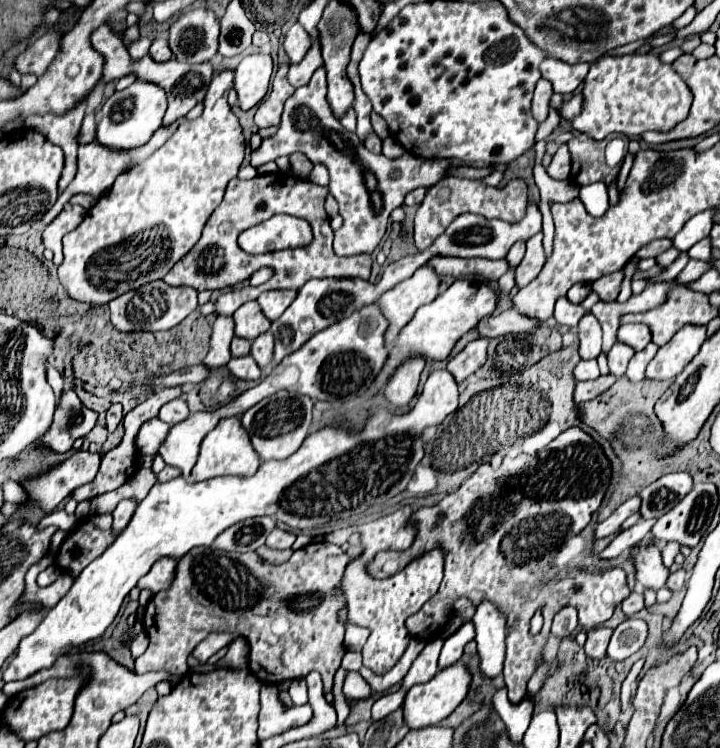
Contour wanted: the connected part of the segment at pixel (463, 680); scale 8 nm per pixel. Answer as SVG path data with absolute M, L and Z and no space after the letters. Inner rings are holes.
M456 662L454 666L450 668L444 668L440 670L430 682L426 684L416 684L408 690L406 698L404 698L404 704L402 704L402 710L404 710L404 722L410 730L420 730L420 728L426 728L426 726L436 726L440 724L444 718L448 718L454 708L466 698L468 694L468 686L470 686L470 674L466 670L464 664Z

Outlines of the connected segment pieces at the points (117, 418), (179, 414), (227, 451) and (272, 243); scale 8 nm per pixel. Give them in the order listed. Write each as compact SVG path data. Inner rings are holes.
M114 404L106 414L106 430L114 432L120 422L122 422L122 404Z
M180 398L164 404L164 406L160 408L160 414L158 414L158 418L164 420L164 422L168 422L168 424L178 424L178 422L186 420L188 416L190 416L188 404L186 404L184 400L180 400Z
M238 416L222 418L216 424L216 428L202 440L200 456L198 456L196 466L192 468L190 480L200 482L200 480L214 478L214 476L226 476L226 474L230 474L230 476L250 476L258 470L258 466L260 466L258 454L254 452L250 438L248 438L248 432L240 424L240 418Z
M278 214L270 220L244 230L238 238L242 250L250 254L266 254L284 248L298 248L306 246L312 240L312 228L306 220Z

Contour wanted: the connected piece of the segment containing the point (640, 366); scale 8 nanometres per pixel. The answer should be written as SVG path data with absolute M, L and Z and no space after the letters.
M652 342L642 350L642 352L636 352L636 356L630 360L628 364L628 372L626 376L632 380L632 382L638 382L646 376L646 364L650 364L650 360L654 358L654 354L658 352L658 346L654 346Z

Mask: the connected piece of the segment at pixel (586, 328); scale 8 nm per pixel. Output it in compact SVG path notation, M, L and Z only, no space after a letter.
M584 314L584 318L578 324L580 328L580 356L584 360L596 358L602 350L602 330L600 324L596 322L594 314Z

